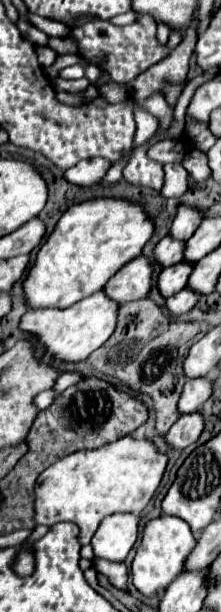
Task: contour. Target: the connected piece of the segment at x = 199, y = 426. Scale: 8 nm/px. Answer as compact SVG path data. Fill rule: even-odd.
M200 413L182 415L170 427L170 431L164 435L164 439L166 439L166 443L172 449L184 449L184 447L188 447L190 443L194 443L200 437L202 429L204 429L204 421L202 421L202 415Z

